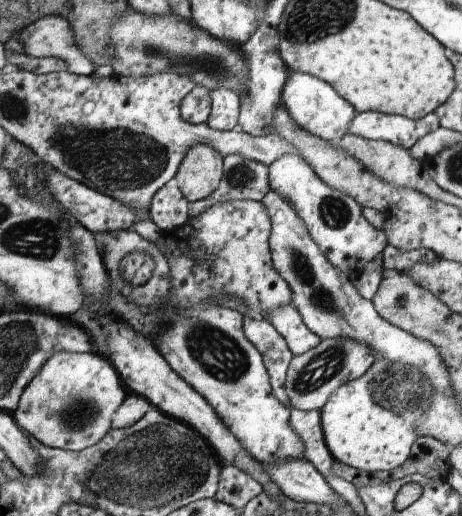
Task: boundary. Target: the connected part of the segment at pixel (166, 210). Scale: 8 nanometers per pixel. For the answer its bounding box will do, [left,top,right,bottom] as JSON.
[150,178,190,233]

